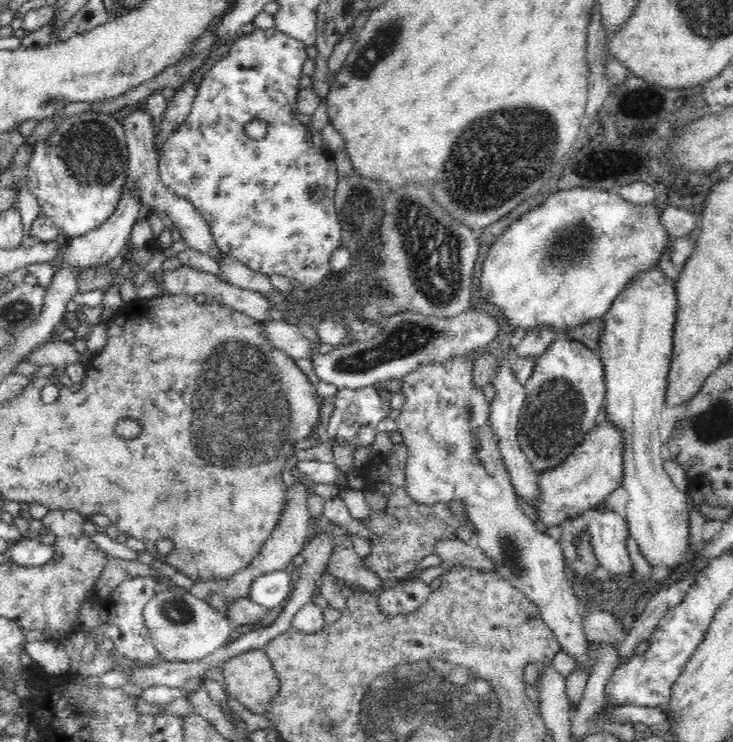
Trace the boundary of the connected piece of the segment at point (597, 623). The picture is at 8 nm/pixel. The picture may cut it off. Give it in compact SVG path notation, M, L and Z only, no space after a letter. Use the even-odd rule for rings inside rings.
M598 609L583 614L582 626L586 640L590 643L605 643L616 647L626 635L614 615Z

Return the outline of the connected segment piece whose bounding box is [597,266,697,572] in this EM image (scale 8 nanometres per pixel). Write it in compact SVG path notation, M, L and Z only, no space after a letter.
M660 266L640 272L636 278L613 300L612 306L604 316L604 331L599 339L598 354L604 365L606 383L605 406L606 421L611 422L623 436L622 489L627 492L625 506L627 528L643 556L654 568L664 565L672 572L678 565L688 565L694 560L694 552L688 550L690 530L690 505L686 492L678 490L664 469L660 456L660 435L658 424L662 416L667 393L668 373L673 353L673 333L676 322L676 289L674 282L666 277Z

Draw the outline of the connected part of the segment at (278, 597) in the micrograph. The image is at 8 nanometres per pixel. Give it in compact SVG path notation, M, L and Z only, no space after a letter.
M276 570L257 576L250 585L249 599L267 609L280 606L290 596L292 578L285 570Z

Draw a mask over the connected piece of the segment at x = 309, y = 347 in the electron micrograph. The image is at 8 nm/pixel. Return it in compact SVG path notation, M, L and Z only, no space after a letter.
M275 319L260 323L263 328L262 335L268 339L268 343L290 358L300 360L311 358L314 354L313 343L300 333L298 327Z

